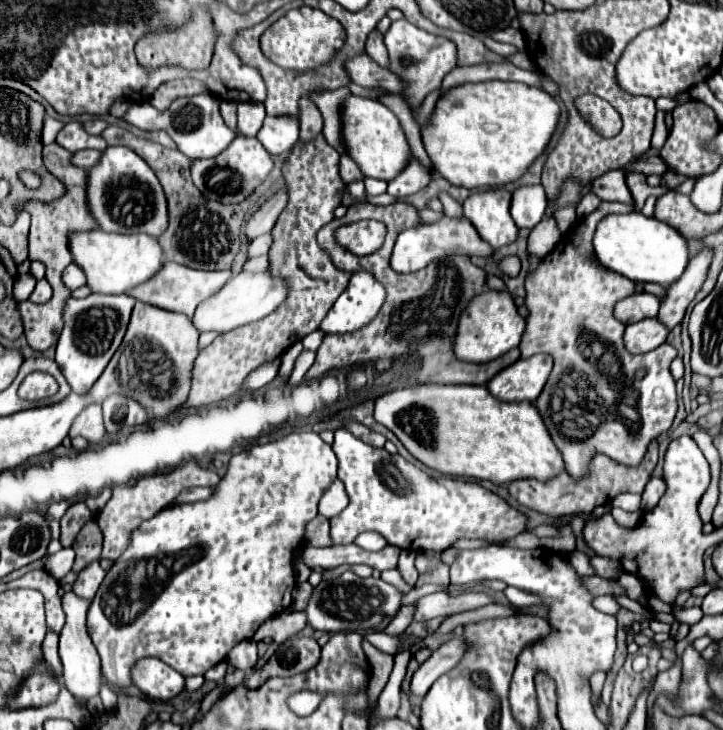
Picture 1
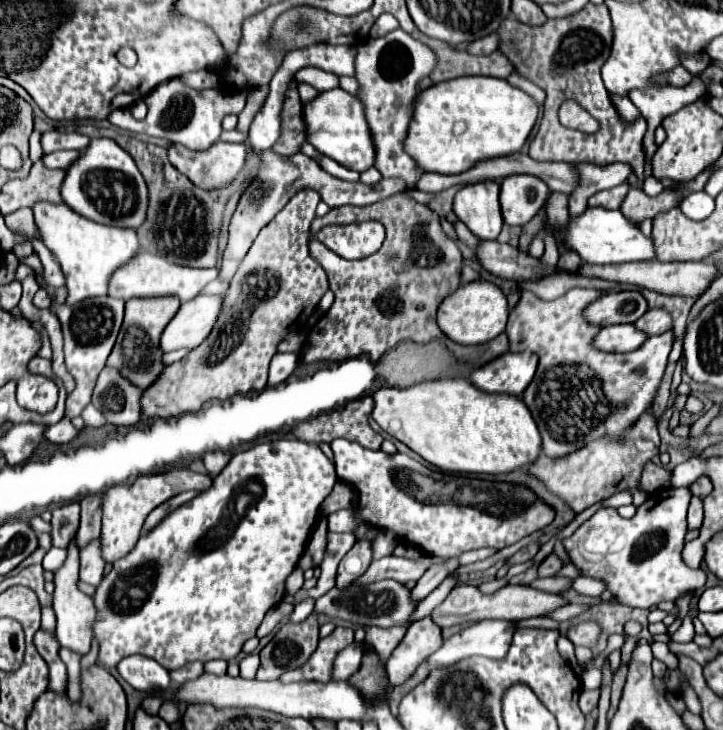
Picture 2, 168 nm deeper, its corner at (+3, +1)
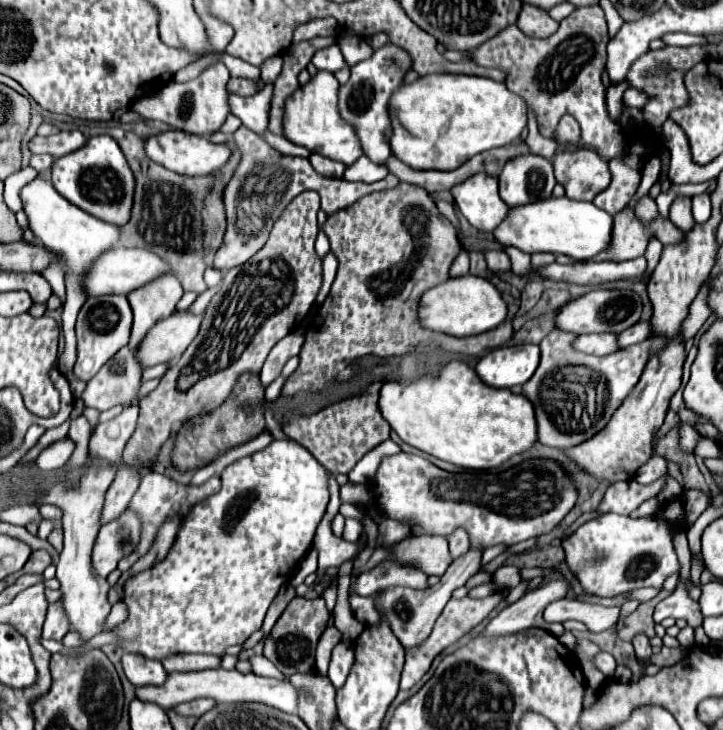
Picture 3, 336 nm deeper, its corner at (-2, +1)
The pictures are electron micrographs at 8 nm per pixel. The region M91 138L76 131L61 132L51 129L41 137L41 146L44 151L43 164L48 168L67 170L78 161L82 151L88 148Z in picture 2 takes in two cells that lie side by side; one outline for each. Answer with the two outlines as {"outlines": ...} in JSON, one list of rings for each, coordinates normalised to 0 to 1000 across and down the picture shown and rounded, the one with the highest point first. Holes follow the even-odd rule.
{"outlines":[[[[71,177],[68,181],[61,181],[57,188],[57,200],[62,211],[86,205],[108,205],[116,207],[124,199],[126,189],[116,186],[116,182],[105,179],[84,181],[77,177]]],[[[86,205],[59,212],[58,221],[66,230],[93,233],[109,219],[111,212],[113,212],[113,207]]]]}

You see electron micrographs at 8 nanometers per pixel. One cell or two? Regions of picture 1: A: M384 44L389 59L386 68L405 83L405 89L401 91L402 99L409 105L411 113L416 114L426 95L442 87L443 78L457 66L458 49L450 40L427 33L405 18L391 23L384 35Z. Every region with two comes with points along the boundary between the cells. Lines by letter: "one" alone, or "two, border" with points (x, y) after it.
A: one

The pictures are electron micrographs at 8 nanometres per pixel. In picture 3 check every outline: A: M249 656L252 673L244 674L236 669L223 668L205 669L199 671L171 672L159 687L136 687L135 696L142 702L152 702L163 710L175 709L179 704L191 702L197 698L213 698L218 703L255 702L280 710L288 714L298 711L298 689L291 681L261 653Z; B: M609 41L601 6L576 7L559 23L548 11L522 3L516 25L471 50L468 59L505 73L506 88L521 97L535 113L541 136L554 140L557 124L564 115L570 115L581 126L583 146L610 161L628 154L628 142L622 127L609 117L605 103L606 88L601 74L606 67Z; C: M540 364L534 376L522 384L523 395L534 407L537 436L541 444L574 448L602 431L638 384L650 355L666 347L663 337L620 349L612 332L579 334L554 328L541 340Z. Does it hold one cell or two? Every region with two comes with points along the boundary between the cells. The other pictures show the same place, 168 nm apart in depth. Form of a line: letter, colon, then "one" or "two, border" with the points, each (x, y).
A: two, border (252, 673), (269, 677), (286, 680)
B: two, border (560, 23), (553, 33), (542, 38), (526, 35), (515, 25)
C: two, border (576, 335), (572, 344), (575, 349), (582, 353), (602, 356), (620, 349)

